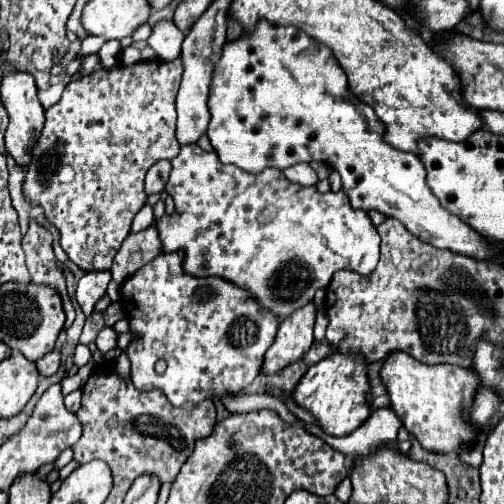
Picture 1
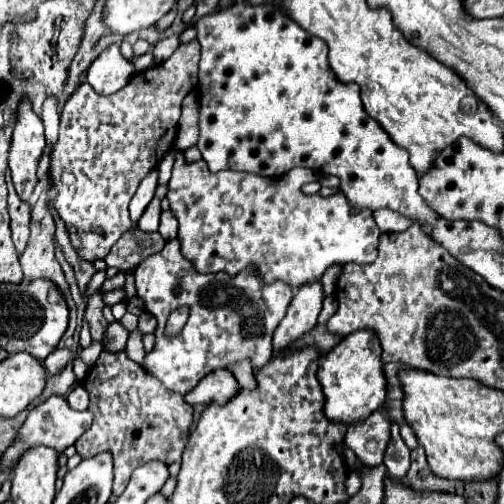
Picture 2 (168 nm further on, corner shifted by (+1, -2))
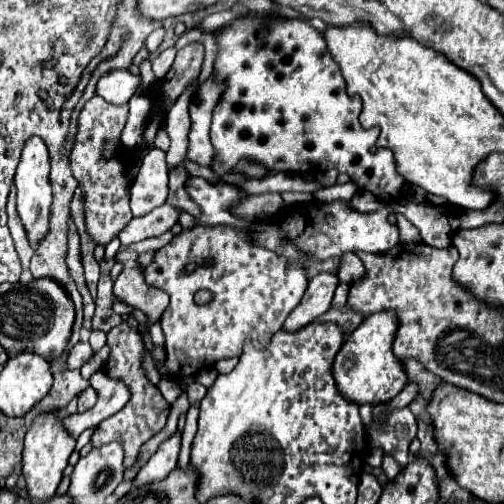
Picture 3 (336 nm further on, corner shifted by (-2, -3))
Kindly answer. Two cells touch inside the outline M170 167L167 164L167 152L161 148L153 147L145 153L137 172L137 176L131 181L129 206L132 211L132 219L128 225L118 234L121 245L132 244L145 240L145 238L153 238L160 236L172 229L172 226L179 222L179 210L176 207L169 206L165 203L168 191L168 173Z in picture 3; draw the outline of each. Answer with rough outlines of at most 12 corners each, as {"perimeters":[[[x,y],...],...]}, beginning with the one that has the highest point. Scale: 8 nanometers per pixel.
{"perimeters":[[[167,152],[145,153],[131,181],[133,217],[165,204],[169,194]],[[164,204],[132,217],[118,234],[121,245],[160,236],[179,222]]]}

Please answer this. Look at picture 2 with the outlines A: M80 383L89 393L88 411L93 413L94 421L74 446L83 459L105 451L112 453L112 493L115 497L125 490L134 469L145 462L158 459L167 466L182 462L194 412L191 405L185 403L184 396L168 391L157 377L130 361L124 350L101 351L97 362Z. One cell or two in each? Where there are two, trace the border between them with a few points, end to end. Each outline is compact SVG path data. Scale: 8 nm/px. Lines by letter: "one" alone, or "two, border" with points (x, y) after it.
A: one

